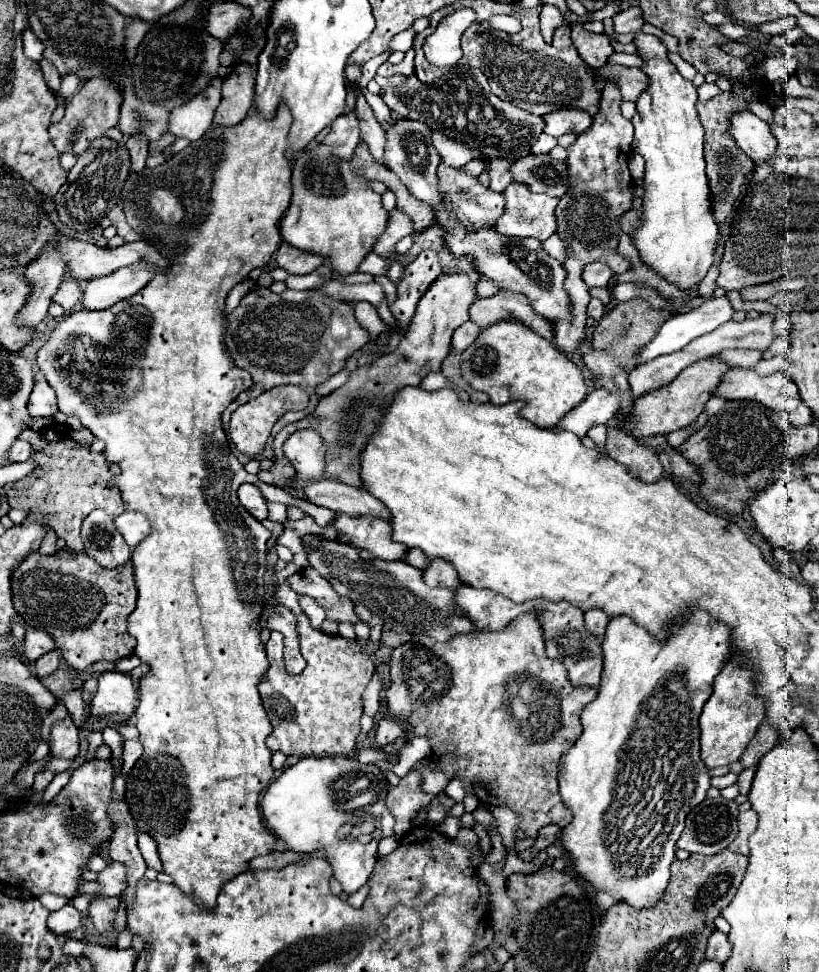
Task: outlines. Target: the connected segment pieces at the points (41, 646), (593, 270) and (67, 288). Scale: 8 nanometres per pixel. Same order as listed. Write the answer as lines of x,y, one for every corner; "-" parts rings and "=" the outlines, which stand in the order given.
28,628
26,630
26,639
18,645
22,657
28,661
28,663
34,663
40,655
56,649
52,637
44,631
36,631
36,629
=
592,263
592,265
586,265
584,271
582,271
582,279
588,287
604,287
608,285
610,277
614,273
608,269
606,263
=
64,281
64,283
60,285
60,289
56,291
56,295
52,297
52,301
58,303
58,305
62,305
64,311
70,313
70,311
82,301
82,291
80,291
80,287
78,287
76,283

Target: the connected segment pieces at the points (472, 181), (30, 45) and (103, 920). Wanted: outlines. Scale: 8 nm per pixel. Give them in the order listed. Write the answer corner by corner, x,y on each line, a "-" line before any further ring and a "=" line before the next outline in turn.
446,163
438,165
438,179
440,179
440,193
448,201
448,207
456,217
468,225
468,229
480,229
480,227
494,227
496,219
504,213
504,195
494,193
488,187
484,187
478,177
468,175
462,167
454,169
448,167
=
26,29
24,31
24,55
32,61
40,61
42,51
44,51
44,45
36,39
36,35
30,29
=
92,897
90,901
90,917
98,931
110,931
114,925
114,917
118,911
118,897

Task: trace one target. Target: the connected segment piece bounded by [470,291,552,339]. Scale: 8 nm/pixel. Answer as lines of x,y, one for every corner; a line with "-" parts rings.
500,291
494,297
476,299
470,307
470,321
478,323
480,327
490,327
500,319
518,319
544,339
552,339
552,325
548,319
538,315
520,293

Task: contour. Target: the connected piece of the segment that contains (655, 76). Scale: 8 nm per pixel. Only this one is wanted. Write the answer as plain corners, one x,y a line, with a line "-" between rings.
638,31
632,41
638,49
638,57
642,59
642,71
648,75
648,87
640,93
636,101
636,115
632,119
634,125
634,153
640,153
646,159
644,173
644,225
634,233
634,245
640,253
640,259
652,267
666,281
674,283
678,289
688,289
698,285
708,269
714,263
714,247
718,239
718,225
712,219
710,211
710,189
704,173
704,127
700,125
700,117
696,111
698,89
692,81
686,81
676,65
668,59
668,49
660,37

